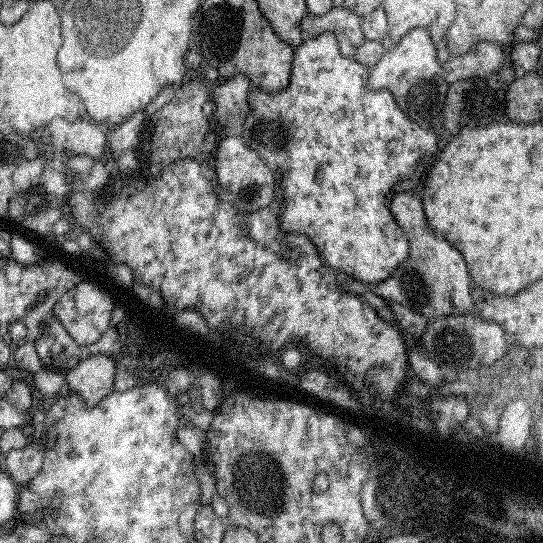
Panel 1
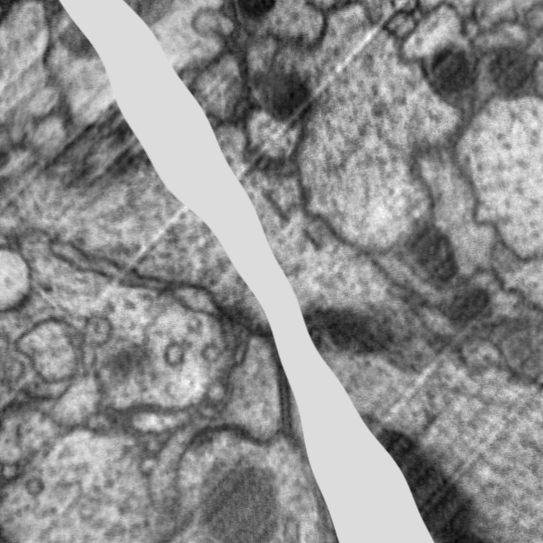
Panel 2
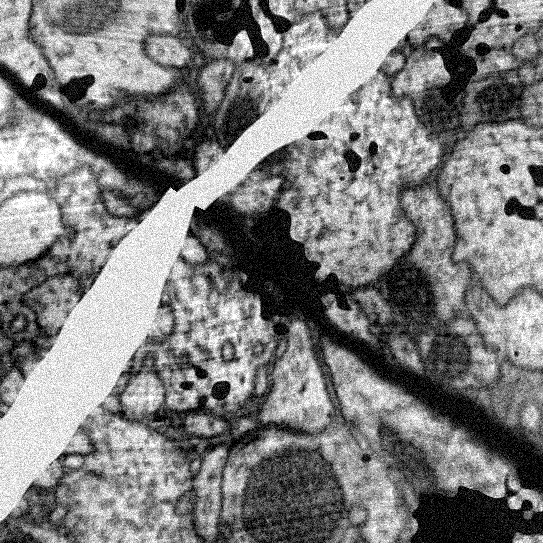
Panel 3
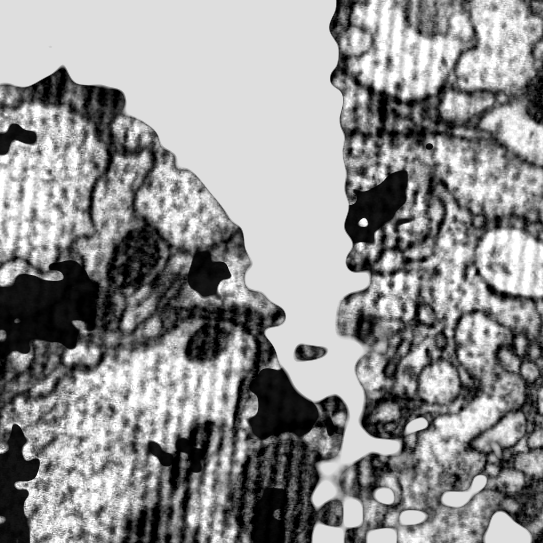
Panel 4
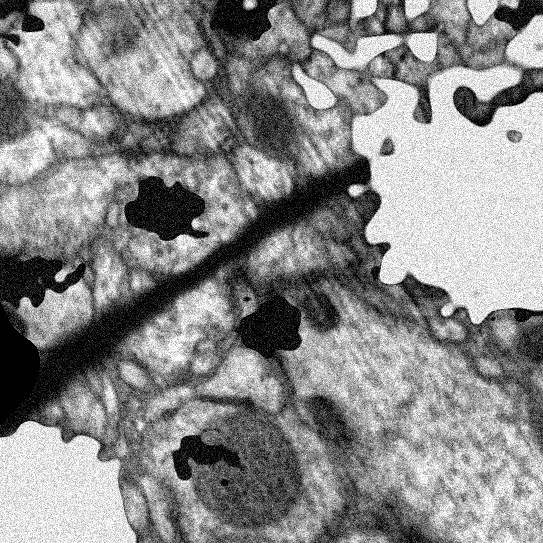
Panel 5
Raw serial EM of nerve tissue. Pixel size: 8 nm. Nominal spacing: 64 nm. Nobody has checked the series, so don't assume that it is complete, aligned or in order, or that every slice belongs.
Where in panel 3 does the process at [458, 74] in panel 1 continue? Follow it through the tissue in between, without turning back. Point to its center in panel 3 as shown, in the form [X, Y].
[494, 64]

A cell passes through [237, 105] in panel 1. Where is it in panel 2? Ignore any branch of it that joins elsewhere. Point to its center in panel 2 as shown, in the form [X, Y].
[259, 54]

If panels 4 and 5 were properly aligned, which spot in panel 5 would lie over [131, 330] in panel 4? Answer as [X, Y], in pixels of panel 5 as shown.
[395, 302]

